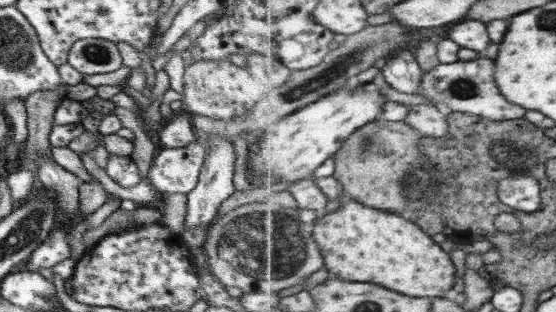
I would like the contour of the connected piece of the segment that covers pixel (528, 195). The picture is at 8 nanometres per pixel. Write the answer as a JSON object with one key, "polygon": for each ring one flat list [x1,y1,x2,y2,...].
{"polygon":[[509,175,499,181,498,195,514,210,526,213,540,209,540,181,530,175]]}

